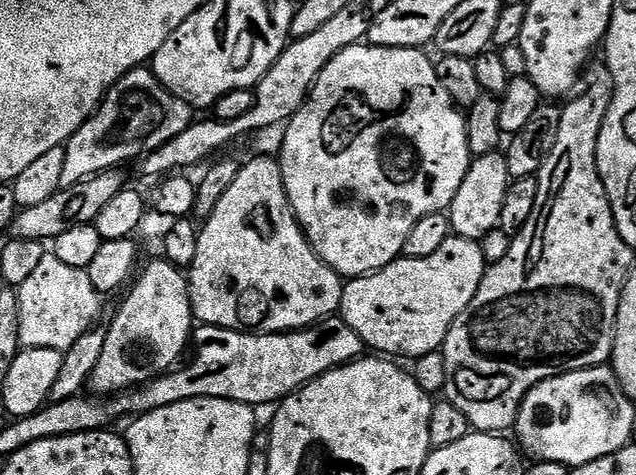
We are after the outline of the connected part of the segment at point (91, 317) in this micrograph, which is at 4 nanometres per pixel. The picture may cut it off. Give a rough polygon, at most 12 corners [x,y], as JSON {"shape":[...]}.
{"shape":[[54,253],[17,288],[19,345],[67,351],[100,318]]}

